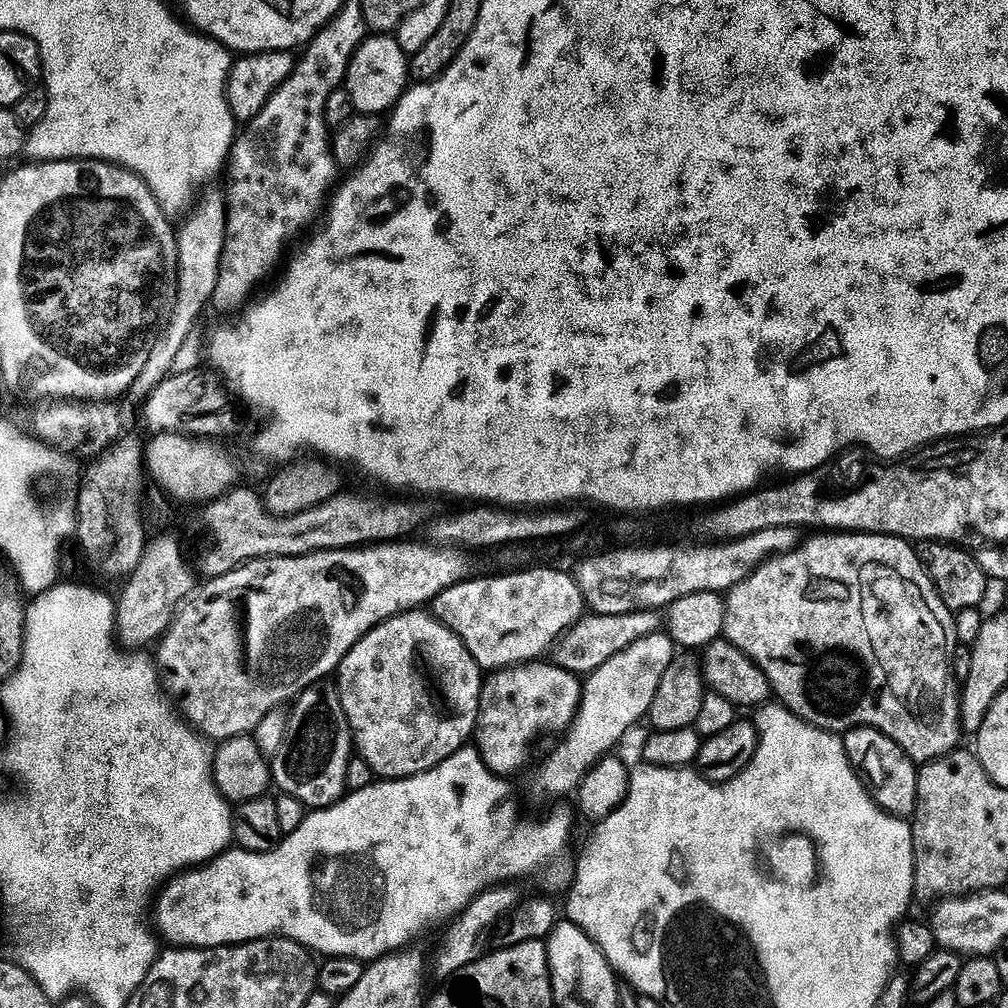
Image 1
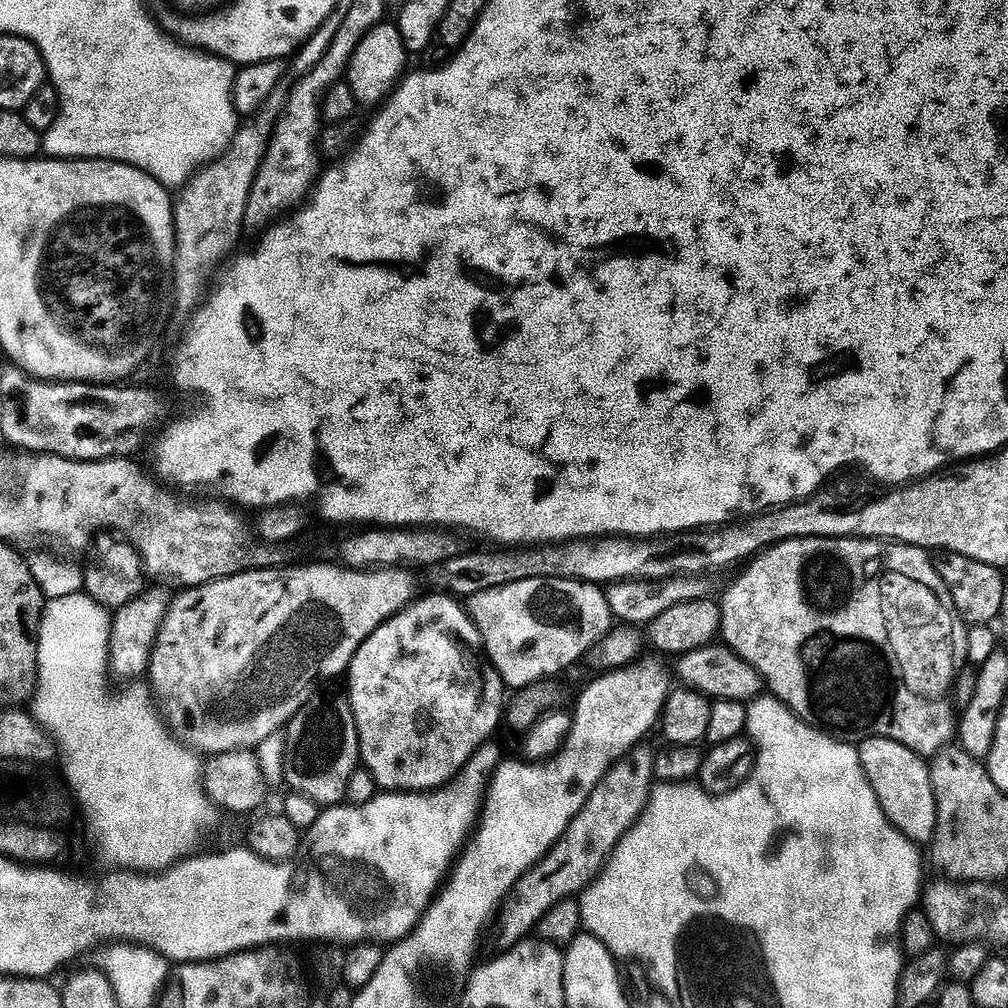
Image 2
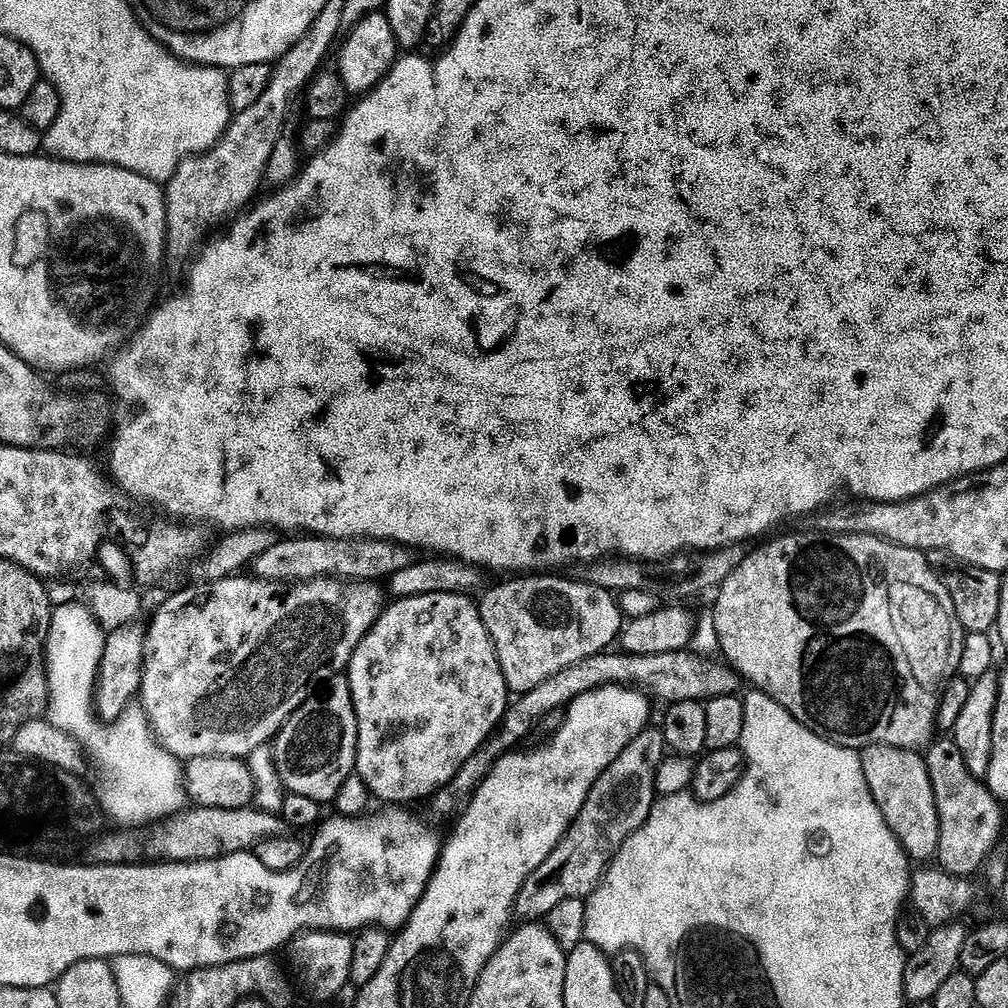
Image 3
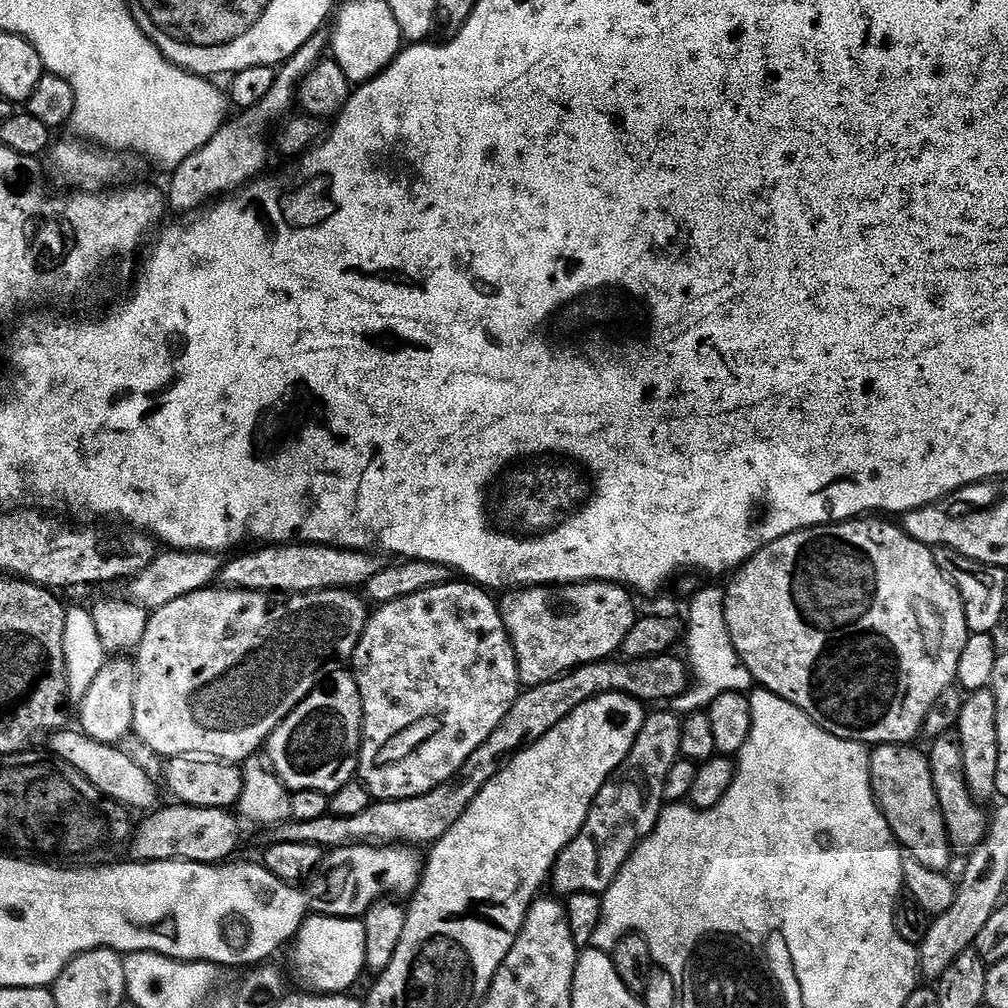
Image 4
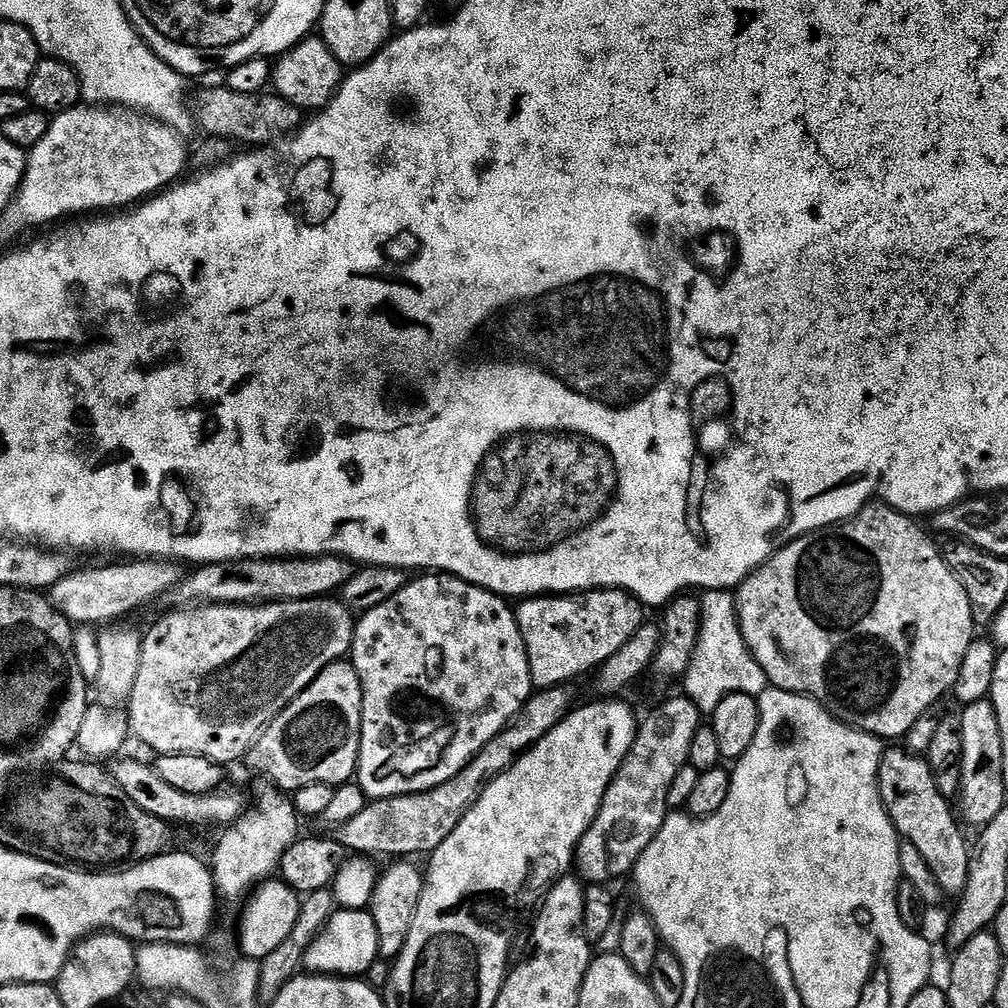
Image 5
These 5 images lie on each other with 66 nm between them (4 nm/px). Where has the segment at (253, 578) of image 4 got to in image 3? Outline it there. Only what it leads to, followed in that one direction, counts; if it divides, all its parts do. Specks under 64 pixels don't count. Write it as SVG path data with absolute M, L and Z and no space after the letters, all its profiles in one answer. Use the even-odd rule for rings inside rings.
M315 534L305 535L304 540L286 540L280 538L277 543L257 557L254 572L261 580L279 580L281 582L313 580L315 578L343 578L346 580L371 580L373 582L387 581L398 570L406 570L406 566L415 564L418 556L407 544L397 544L394 540L349 538L333 540L321 538Z

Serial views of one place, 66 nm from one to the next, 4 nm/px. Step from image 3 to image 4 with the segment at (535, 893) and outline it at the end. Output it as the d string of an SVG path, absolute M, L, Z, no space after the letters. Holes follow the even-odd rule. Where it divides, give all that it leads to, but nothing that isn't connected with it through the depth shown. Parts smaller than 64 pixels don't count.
M652 711L645 717L642 730L637 734L634 746L631 747L630 754L624 759L621 767L616 768L616 772L604 784L602 790L598 792L592 800L591 810L596 812L596 808L600 808L600 812L604 812L604 832L608 832L609 847L612 848L611 831L616 829L620 840L624 840L624 836L628 836L628 848L633 851L637 844L641 843L645 837L651 834L657 820L664 808L664 784L670 769L676 763L680 756L680 734L681 721L671 713Z

